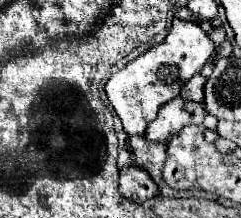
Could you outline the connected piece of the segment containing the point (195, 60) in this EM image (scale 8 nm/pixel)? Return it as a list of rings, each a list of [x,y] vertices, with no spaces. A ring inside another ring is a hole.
[[[175,17],[165,43],[161,43],[159,47],[151,47],[147,53],[133,59],[125,69],[111,75],[105,85],[107,99],[119,115],[123,129],[129,135],[143,135],[145,127],[157,117],[159,107],[179,95],[185,81],[201,71],[213,51],[215,43],[197,23],[181,21]]]

